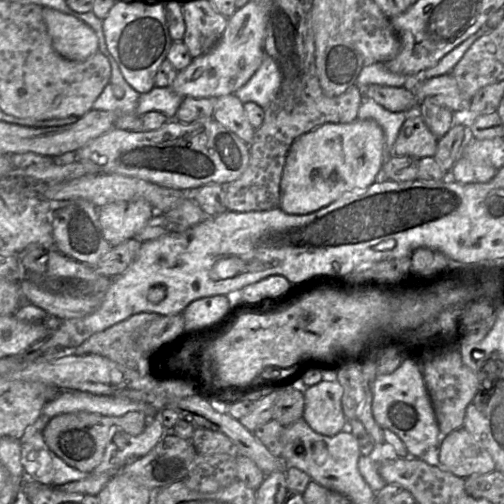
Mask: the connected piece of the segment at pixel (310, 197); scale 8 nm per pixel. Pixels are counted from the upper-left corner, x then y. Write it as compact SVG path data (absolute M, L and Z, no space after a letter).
M374 120L326 123L298 137L291 145L280 183L279 207L287 214L315 212L352 191L363 191L381 177L384 133Z

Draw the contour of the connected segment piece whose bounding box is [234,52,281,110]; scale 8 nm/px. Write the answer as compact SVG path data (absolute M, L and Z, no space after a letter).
M264 52L264 59L250 80L234 95L244 104L254 102L264 110L279 92L281 74L275 61Z

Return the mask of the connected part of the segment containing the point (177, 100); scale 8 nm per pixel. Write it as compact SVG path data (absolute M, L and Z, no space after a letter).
M154 86L149 92L141 94L135 113L142 116L151 111L158 111L163 113L169 120L175 119L182 100L183 97L171 88Z

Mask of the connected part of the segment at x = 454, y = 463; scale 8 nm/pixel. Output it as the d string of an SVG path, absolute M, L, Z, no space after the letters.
M463 426L443 438L438 456L444 470L463 479L495 470L491 455Z

